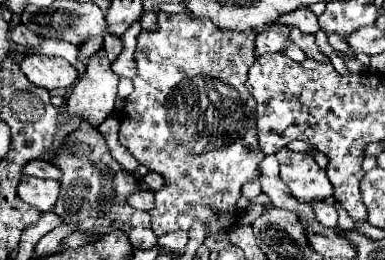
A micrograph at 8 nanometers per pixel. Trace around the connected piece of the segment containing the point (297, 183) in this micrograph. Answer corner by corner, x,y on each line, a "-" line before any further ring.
283,147
275,153
275,157
281,165
281,179
295,199
311,203
333,195
327,171
321,169
309,153
297,153

